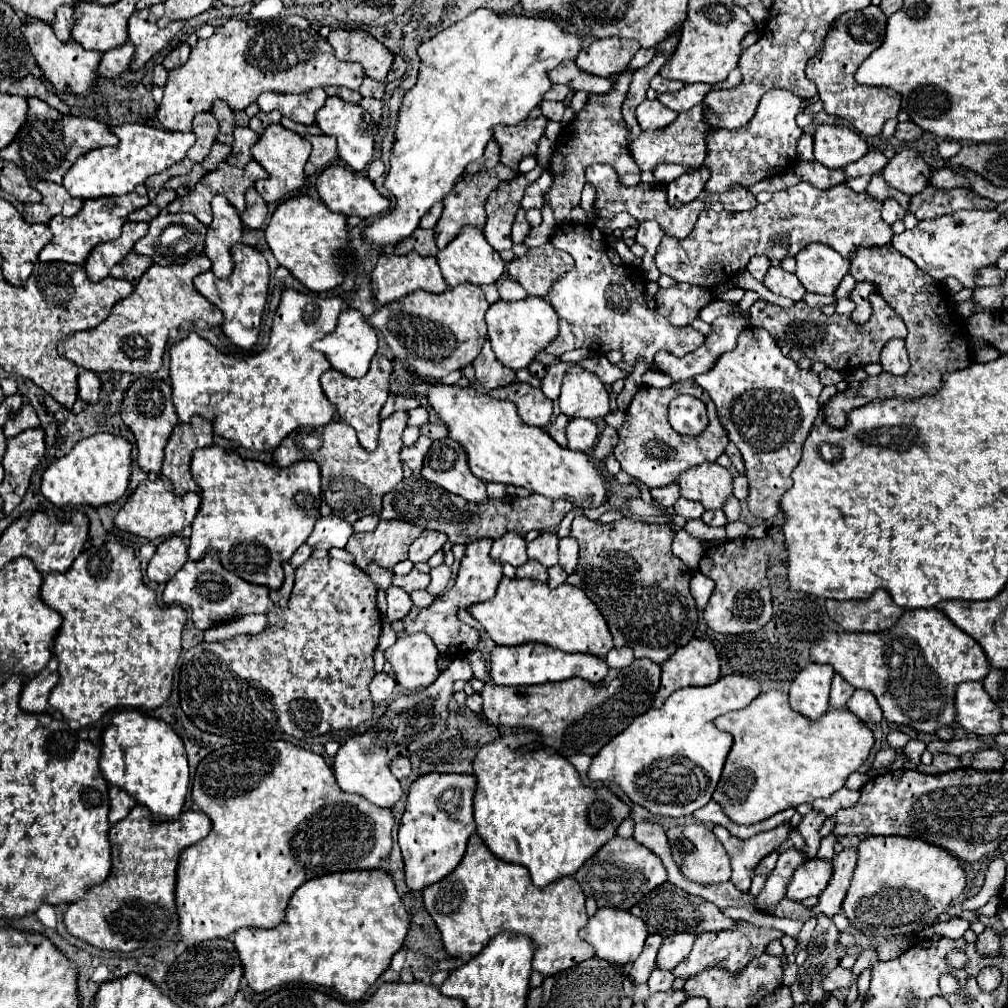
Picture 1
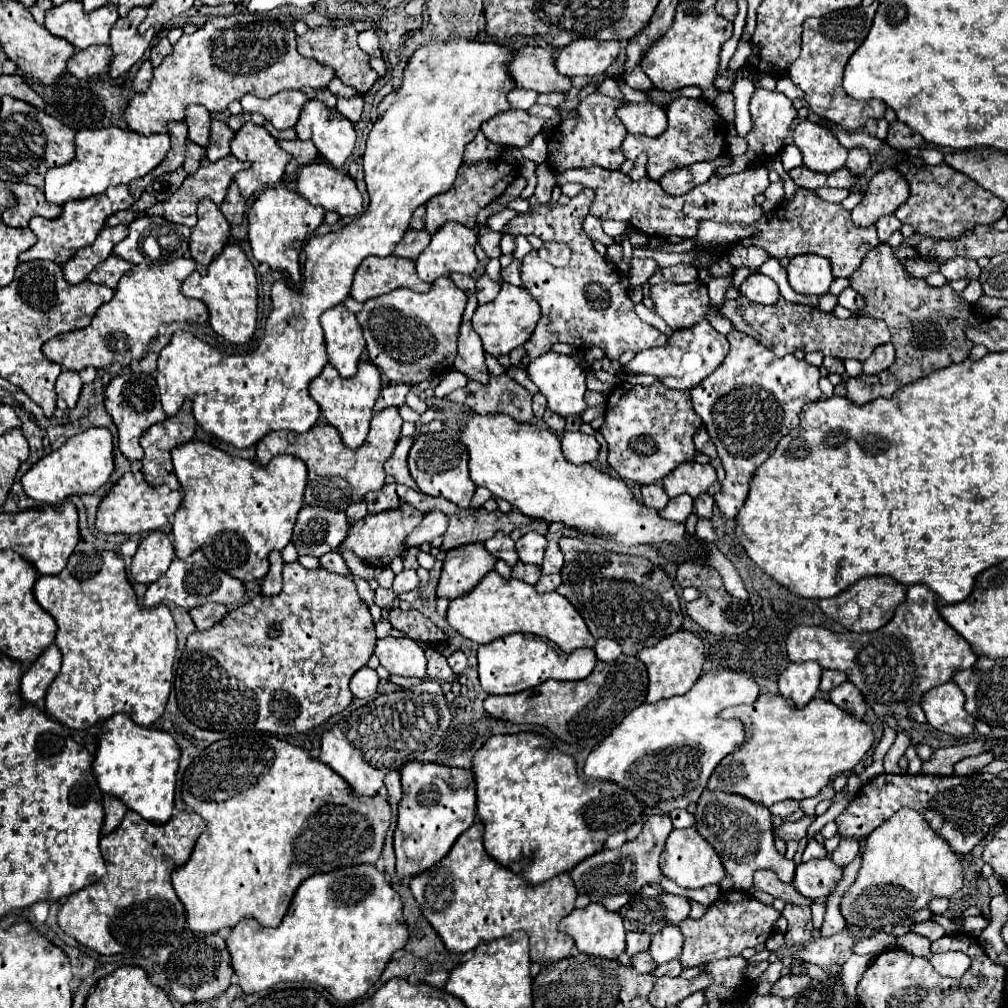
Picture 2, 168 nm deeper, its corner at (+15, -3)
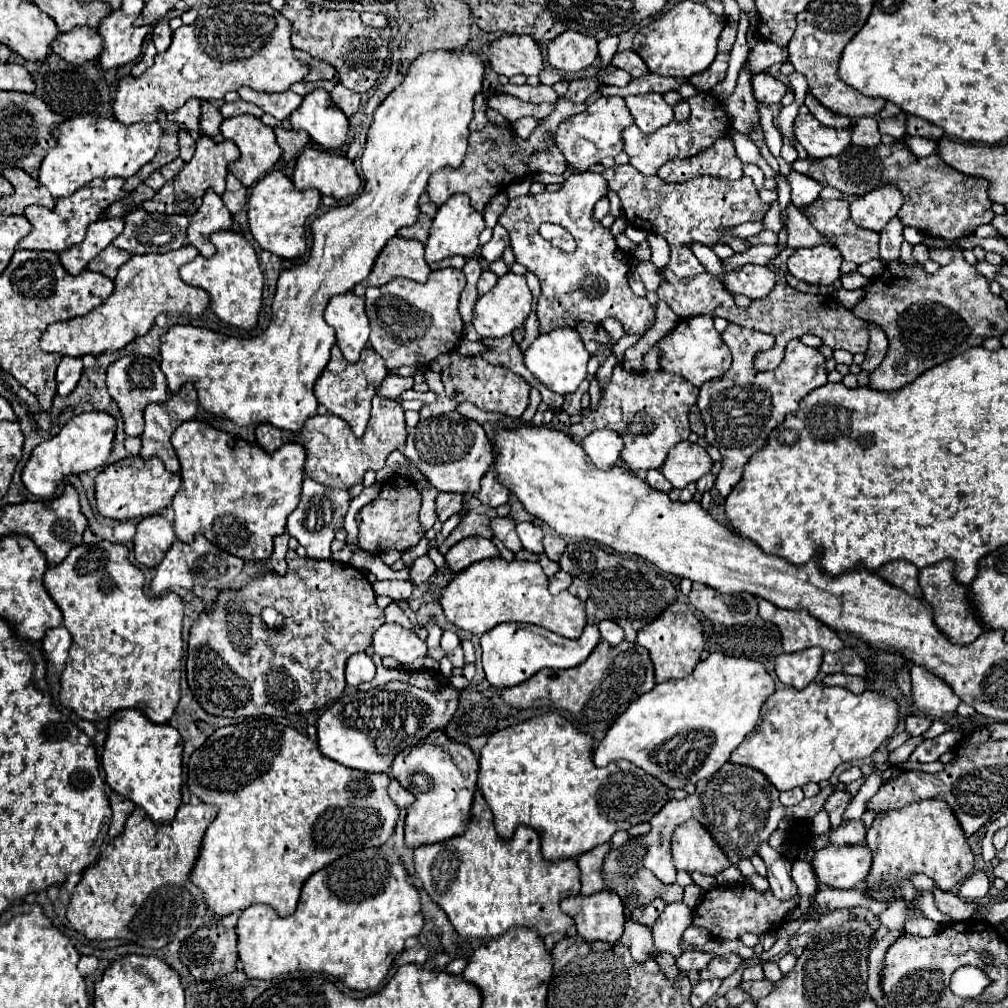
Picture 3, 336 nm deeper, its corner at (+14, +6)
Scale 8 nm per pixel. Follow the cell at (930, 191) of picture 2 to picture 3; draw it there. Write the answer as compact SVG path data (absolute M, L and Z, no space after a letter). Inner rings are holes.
M903 141L893 145L875 145L875 147L859 147L849 145L837 157L827 159L797 159L793 163L797 173L813 177L821 185L835 187L843 195L865 195L879 185L893 183L905 199L905 205L899 211L899 219L903 225L919 229L923 235L941 237L941 239L961 239L971 235L979 225L991 223L993 211L991 201L987 197L987 181L963 175L953 167L945 165L941 157L917 157L913 155Z

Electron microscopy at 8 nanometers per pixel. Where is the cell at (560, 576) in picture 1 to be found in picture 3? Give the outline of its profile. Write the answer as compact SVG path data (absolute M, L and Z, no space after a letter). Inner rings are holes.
M559 571L557 577L551 577L551 579L549 579L549 591L551 591L553 595L569 589L569 585L571 585L571 575L565 573L565 571Z

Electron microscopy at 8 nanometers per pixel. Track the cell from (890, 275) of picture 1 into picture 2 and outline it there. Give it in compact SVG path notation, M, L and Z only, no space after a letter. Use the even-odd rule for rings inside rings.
M880 244L870 250L864 256L862 266L858 266L848 280L850 286L868 302L860 314L882 318L890 328L890 342L896 348L896 360L888 370L870 376L868 382L858 382L858 378L848 378L844 382L846 398L852 400L852 404L866 404L880 396L888 398L906 384L968 358L972 342L966 338L964 328L978 322L976 310L964 306L960 296L952 292L948 284L942 288L930 288L922 278L912 278L906 274L888 244Z

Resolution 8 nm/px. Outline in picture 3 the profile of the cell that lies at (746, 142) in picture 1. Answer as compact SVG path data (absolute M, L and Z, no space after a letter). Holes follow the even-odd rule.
M757 73L753 75L753 91L759 103L765 105L777 105L783 95L787 93L787 85L775 77L771 77L769 73Z

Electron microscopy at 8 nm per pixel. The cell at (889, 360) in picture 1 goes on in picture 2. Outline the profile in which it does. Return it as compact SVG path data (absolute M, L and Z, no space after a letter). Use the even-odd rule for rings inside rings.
M890 342L882 344L864 362L864 374L878 374L878 372L886 370L892 362L894 362L894 346Z

